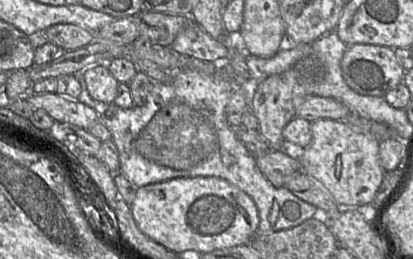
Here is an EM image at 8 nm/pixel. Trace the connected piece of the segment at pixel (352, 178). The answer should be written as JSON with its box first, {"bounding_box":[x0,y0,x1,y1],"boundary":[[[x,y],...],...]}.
{"bounding_box":[299,118,385,205],"boundary":[[[322,118],[311,122],[312,140],[299,160],[301,169],[318,180],[338,205],[367,205],[374,197],[385,173],[380,165],[379,142],[355,132],[340,120]]]}

